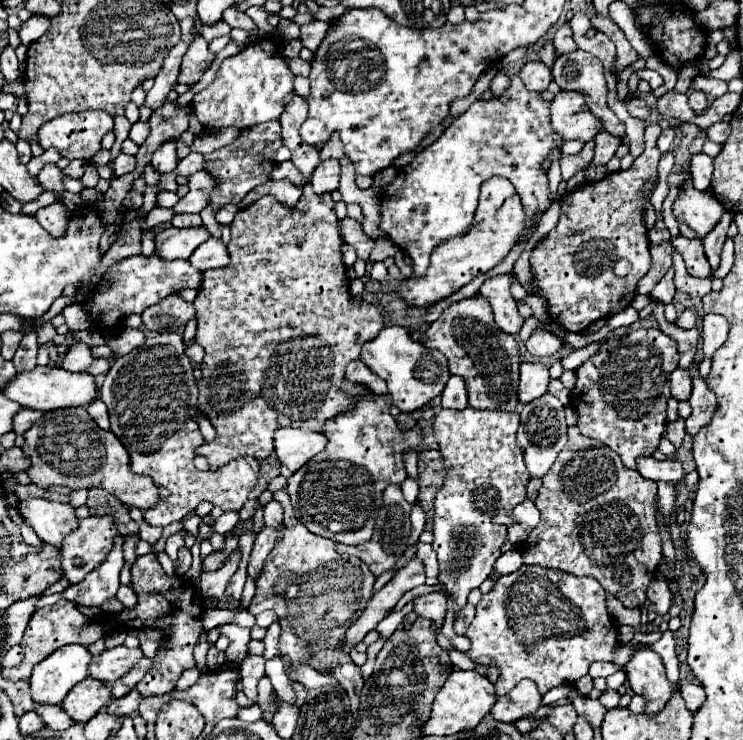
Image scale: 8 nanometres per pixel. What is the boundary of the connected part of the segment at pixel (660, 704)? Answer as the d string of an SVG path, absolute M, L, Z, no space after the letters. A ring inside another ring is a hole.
M638 644L634 648L634 654L626 664L626 676L630 688L636 694L646 696L646 714L662 710L678 688L678 684L670 684L666 680L662 658L648 644Z

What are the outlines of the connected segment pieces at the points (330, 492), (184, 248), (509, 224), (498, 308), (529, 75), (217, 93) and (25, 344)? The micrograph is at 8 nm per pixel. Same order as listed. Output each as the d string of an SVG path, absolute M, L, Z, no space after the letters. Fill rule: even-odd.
M344 380L342 382L342 390L348 392L354 400L356 400L356 406L348 412L342 412L334 418L330 418L326 424L324 424L324 434L328 436L328 446L324 448L324 452L316 454L310 462L306 462L298 472L294 472L290 478L288 478L288 486L286 486L286 492L290 494L290 500L292 500L292 506L294 510L300 510L300 522L312 532L312 534L318 534L322 538L328 538L328 540L334 540L334 542L340 542L340 544L362 544L362 542L368 542L372 538L372 532L374 532L374 524L376 524L376 516L378 516L378 510L382 506L382 492L386 486L394 484L394 486L402 486L402 482L406 480L406 468L404 468L404 452L408 448L412 450L422 450L422 442L424 442L424 434L422 434L422 428L420 426L414 426L410 430L404 430L398 426L396 418L390 414L390 394L374 394L370 392L364 384L354 384L354 382L348 382Z
M206 226L196 228L166 228L156 234L156 250L166 260L190 258L190 254L210 238Z
M490 178L488 182L482 184L480 204L468 234L436 246L430 256L430 266L426 274L420 278L412 276L404 280L398 288L400 296L412 306L428 306L454 294L476 276L486 274L496 264L500 264L512 250L512 246L518 242L524 228L526 228L526 212L512 182L508 178Z
M514 272L492 276L480 288L480 294L492 306L494 322L498 324L500 330L504 330L508 334L516 334L520 330L522 322L524 322L524 318L518 314L516 300L514 300L514 296L510 292L510 286L512 286L514 278L516 278Z
M526 62L520 70L520 78L524 82L524 86L532 92L542 92L548 88L552 76L550 70L546 68L544 62Z
M260 38L246 46L242 52L226 58L216 74L216 80L192 100L196 118L204 128L220 130L236 126L240 130L260 122L280 118L284 110L282 98L294 88L294 72L286 58L278 52L278 44L270 38Z
M26 332L12 362L16 366L16 372L28 372L36 368L36 354L38 354L38 344L36 344L36 332Z

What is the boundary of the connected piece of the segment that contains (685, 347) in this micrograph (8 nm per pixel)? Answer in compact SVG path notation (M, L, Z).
M662 302L654 308L654 316L656 316L658 324L660 324L660 330L662 330L664 334L668 334L670 338L674 338L674 342L678 344L679 366L688 369L693 364L696 354L698 328L684 330L684 328L678 328L676 324L670 324L670 322L664 318L664 306L662 306Z

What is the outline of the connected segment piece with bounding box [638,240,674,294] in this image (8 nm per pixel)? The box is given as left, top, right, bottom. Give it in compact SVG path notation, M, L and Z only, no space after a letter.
M666 240L666 242L658 244L658 246L652 246L650 254L652 254L652 268L638 282L638 294L650 294L650 290L654 288L654 284L672 268L674 246Z

